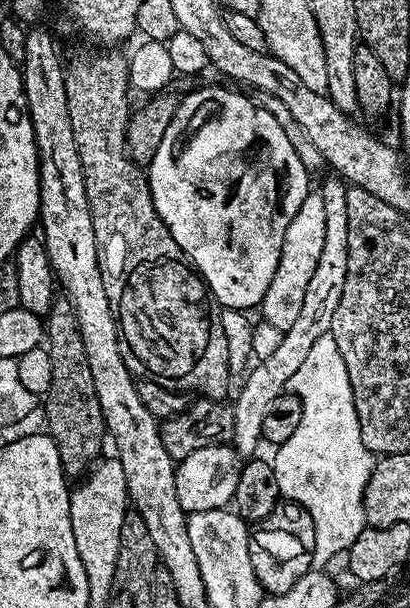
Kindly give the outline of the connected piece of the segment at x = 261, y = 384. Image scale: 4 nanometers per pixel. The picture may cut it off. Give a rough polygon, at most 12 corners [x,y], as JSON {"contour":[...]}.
{"contour":[[330,176],[325,247],[297,323],[256,360],[239,394],[230,444],[251,459],[269,406],[313,343],[330,334],[349,267],[349,185]]}

